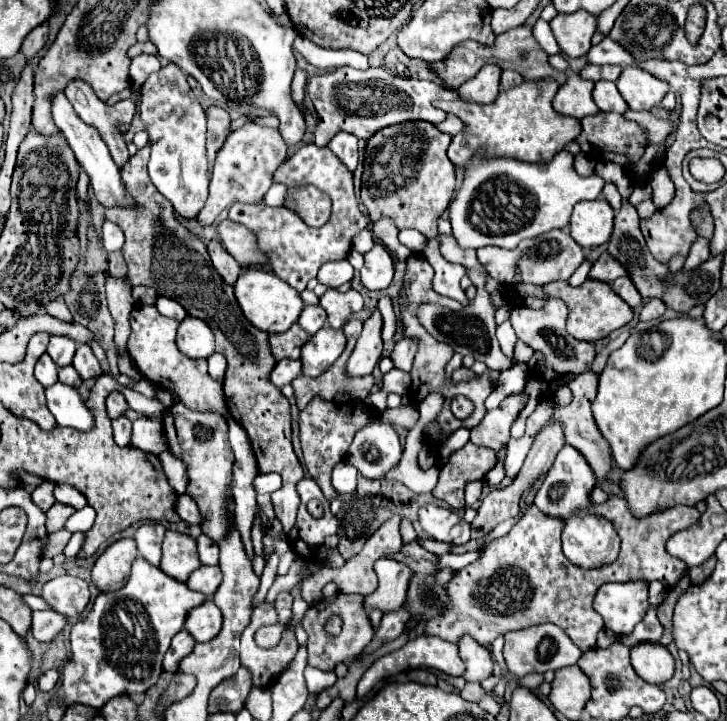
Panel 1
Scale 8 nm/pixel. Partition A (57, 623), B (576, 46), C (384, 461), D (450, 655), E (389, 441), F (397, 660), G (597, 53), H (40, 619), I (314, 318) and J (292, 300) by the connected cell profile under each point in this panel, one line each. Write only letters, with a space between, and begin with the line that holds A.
A H
B
C E
D F
G
I
J

